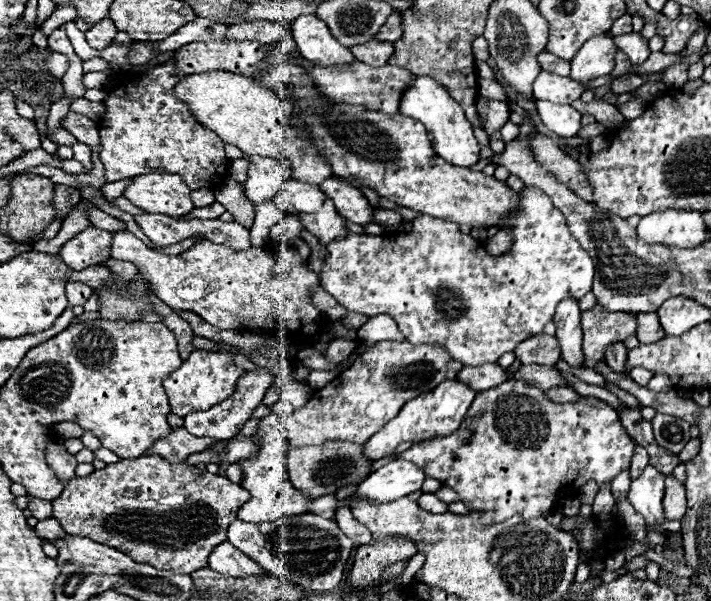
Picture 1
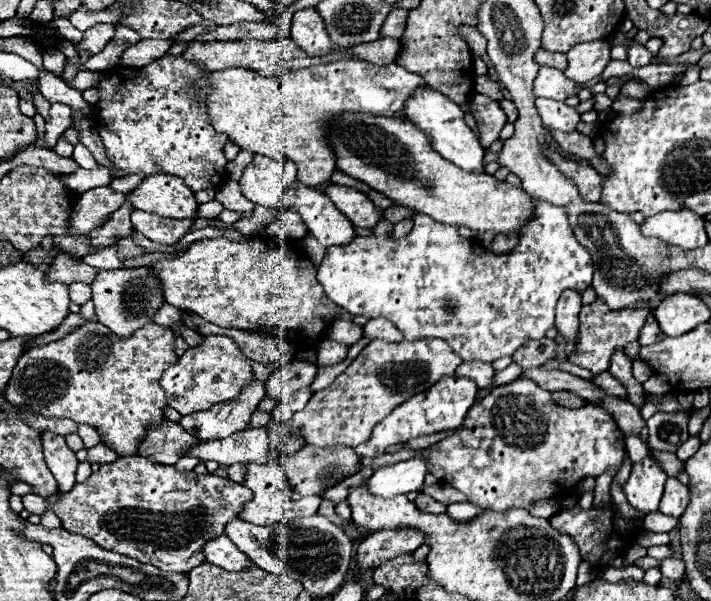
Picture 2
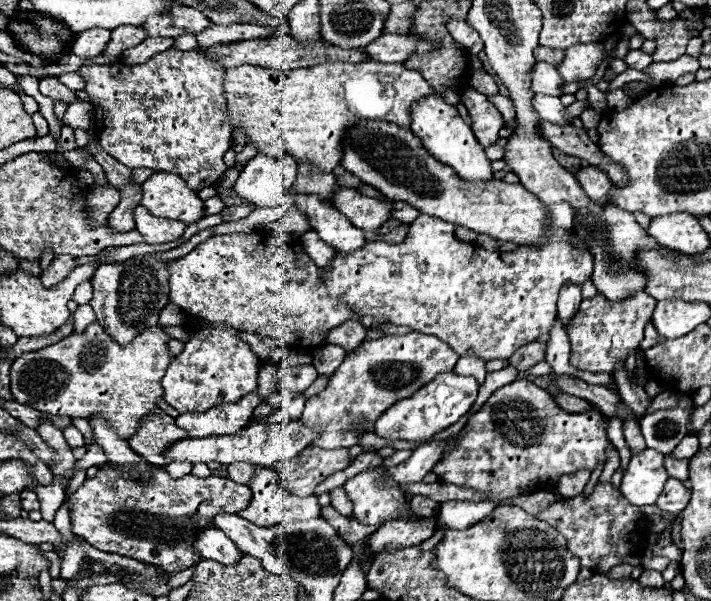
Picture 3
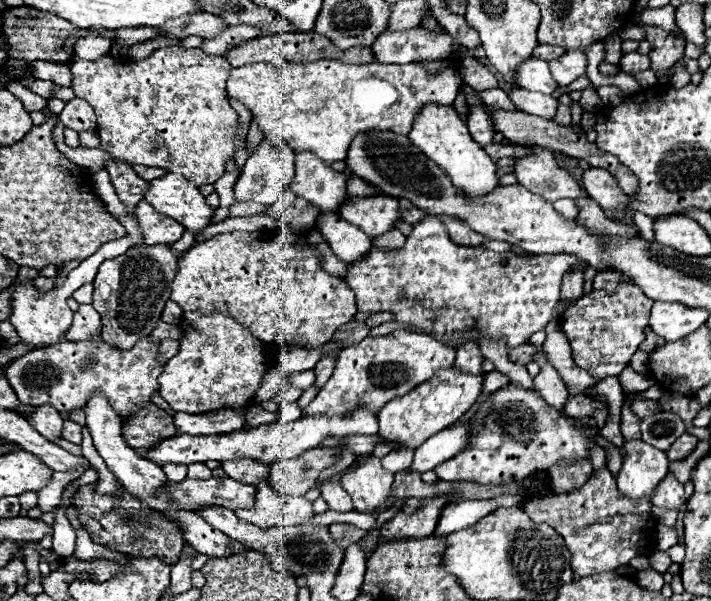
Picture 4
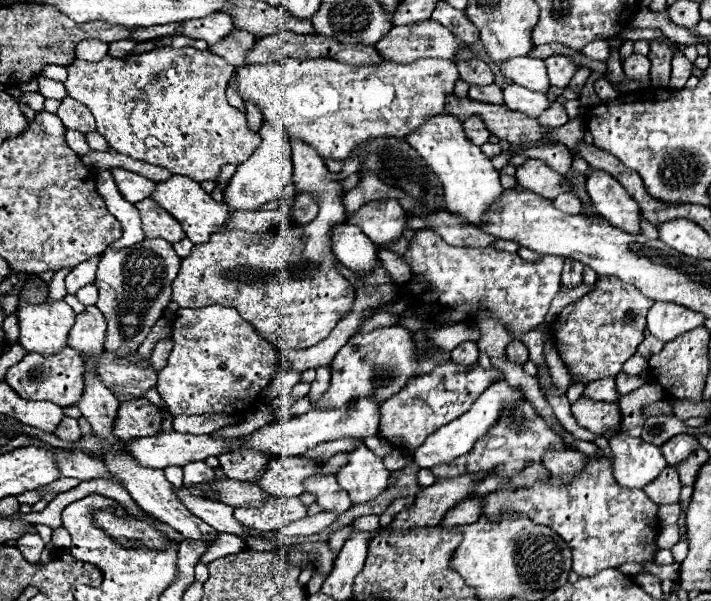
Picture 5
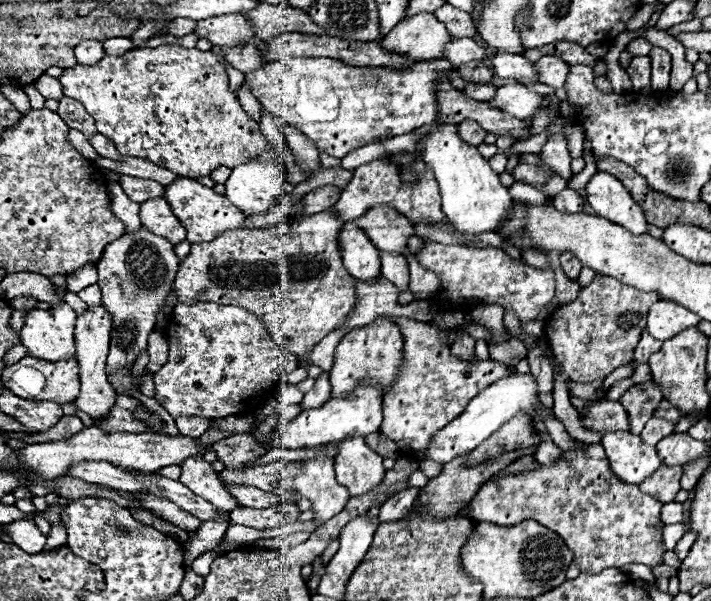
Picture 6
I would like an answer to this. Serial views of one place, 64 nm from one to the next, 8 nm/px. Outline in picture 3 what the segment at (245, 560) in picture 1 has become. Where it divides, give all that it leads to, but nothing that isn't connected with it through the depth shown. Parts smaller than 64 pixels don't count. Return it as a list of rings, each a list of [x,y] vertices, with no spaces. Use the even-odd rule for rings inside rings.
[[[204,528],[196,536],[196,548],[204,560],[214,560],[224,566],[234,566],[242,558],[236,544],[222,530],[214,528]]]

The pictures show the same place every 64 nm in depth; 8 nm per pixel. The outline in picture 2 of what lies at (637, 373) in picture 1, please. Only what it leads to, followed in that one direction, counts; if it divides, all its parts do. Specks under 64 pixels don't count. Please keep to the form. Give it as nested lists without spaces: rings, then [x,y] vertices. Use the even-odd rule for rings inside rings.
[[[634,361],[632,363],[632,374],[638,383],[643,384],[653,375],[653,371],[640,361]]]

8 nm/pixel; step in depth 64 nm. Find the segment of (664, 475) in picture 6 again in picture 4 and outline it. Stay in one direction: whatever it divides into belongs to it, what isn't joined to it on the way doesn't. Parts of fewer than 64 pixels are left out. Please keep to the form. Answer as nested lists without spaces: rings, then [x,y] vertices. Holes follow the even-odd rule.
[[[666,474],[664,482],[660,482],[660,486],[656,488],[656,492],[652,496],[652,504],[660,506],[660,508],[678,510],[684,502],[686,502],[684,486],[672,474]]]

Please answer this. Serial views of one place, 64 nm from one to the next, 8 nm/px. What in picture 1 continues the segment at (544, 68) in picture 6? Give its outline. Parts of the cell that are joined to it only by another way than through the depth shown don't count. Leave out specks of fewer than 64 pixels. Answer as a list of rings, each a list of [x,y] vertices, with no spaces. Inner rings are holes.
[[[600,34],[590,38],[580,52],[572,58],[572,72],[570,78],[578,82],[586,82],[594,76],[604,76],[614,70],[614,58],[618,52],[618,46],[612,42],[612,34]]]

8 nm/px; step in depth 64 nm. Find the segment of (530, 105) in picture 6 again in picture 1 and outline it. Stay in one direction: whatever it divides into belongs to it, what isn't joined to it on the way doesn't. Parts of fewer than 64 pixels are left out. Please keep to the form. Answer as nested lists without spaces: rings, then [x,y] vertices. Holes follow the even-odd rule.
[[[538,102],[538,116],[554,134],[562,138],[572,138],[580,130],[580,112],[572,106]]]

